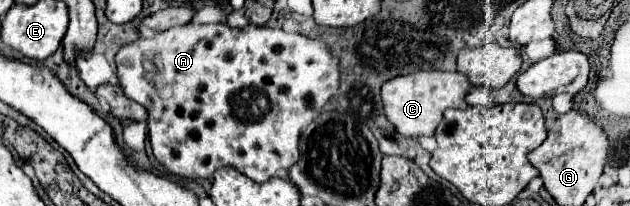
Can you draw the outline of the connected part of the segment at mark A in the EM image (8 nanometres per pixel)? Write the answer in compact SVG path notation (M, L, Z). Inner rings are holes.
M191 20L188 24L156 34L154 38L138 38L136 42L120 48L120 52L116 54L116 64L118 64L118 80L124 94L140 102L150 114L148 116L150 144L152 144L152 152L156 160L162 166L166 166L170 172L184 178L210 178L218 168L232 166L258 184L274 178L278 170L286 170L298 160L298 142L300 142L302 128L308 126L308 122L312 122L320 114L322 106L338 92L338 78L340 78L338 60L330 54L324 42L306 38L302 34L290 34L280 28L268 28L268 26L246 26L242 30L236 30L236 28L230 28L225 20L216 24L199 24Z

